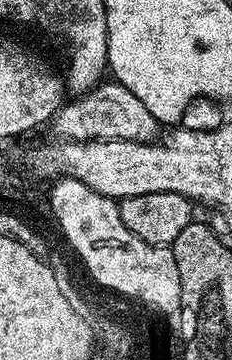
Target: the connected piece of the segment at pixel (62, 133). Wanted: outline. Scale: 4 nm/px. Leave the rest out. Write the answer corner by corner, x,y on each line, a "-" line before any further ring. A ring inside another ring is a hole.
103,81
90,92
63,102
62,108
52,120
53,127
59,140
72,143
87,143
93,139
152,143
159,138
160,131
156,117
148,113
144,101
140,101
136,93
117,81

